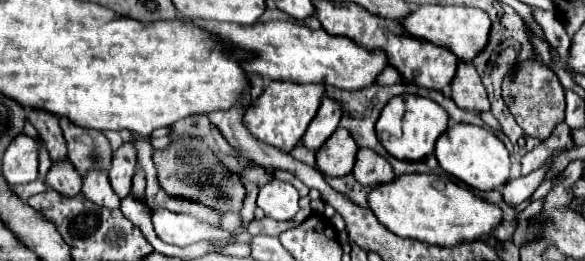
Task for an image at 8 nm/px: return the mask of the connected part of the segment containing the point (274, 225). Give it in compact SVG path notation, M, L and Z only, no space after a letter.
M264 216L262 220L252 220L250 224L246 224L246 232L248 234L268 234L268 236L278 236L280 232L284 232L286 228L292 228L294 224L290 224L290 222L276 222L276 220L272 220L272 218L268 218L268 216Z

